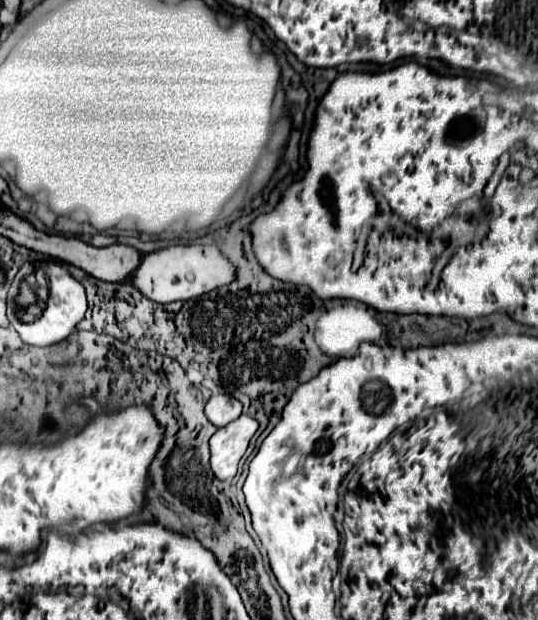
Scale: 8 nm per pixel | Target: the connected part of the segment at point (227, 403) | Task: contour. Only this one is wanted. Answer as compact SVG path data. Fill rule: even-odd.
M212 395L206 403L206 417L216 427L224 427L238 419L242 413L242 403L232 395Z

